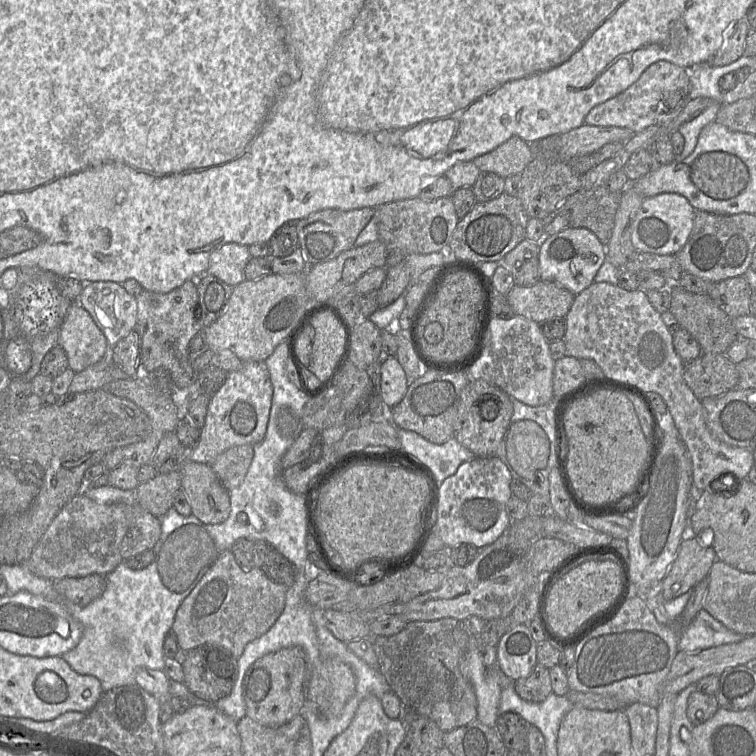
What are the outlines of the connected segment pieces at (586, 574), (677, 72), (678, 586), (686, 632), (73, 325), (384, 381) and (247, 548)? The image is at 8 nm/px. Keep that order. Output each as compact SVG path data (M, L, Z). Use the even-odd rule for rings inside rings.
M611 555L584 561L553 585L546 602L547 622L560 637L571 637L595 615L615 603L621 597L624 586L623 570Z
M669 61L653 63L627 89L593 107L586 115L584 123L627 128L638 133L647 127L671 122L691 100L687 69Z
M690 534L682 540L676 559L661 580L665 600L672 600L706 578L717 560L712 546L705 547Z
M701 609L692 622L682 631L679 651L702 651L711 647L739 642L747 636L733 632Z
M73 303L60 328L59 346L61 346L68 358L68 366L75 373L95 365L109 353L107 339L101 329L96 325L89 312L80 304Z
M395 356L383 357L381 361L381 395L387 407L401 402L408 389L408 379Z
M239 538L230 551L244 569L259 569L271 580L287 588L291 587L297 578L295 564L267 541Z

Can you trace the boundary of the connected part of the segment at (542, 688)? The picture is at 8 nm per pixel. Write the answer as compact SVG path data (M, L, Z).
M536 664L532 672L514 683L516 693L525 701L541 703L552 692L549 669Z

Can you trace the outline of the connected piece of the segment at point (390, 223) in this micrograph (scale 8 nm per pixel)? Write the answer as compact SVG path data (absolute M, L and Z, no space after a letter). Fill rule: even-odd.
M451 197L433 201L419 198L389 202L375 208L373 216L379 239L389 249L400 249L408 254L431 254L446 251L453 232L460 220Z

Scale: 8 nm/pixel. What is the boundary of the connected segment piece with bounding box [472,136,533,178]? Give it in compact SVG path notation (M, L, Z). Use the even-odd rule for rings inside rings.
M513 136L494 150L476 157L472 162L482 172L492 172L506 178L521 174L532 159L529 143Z

